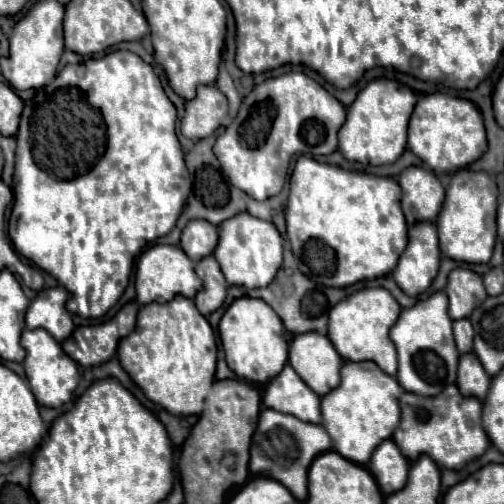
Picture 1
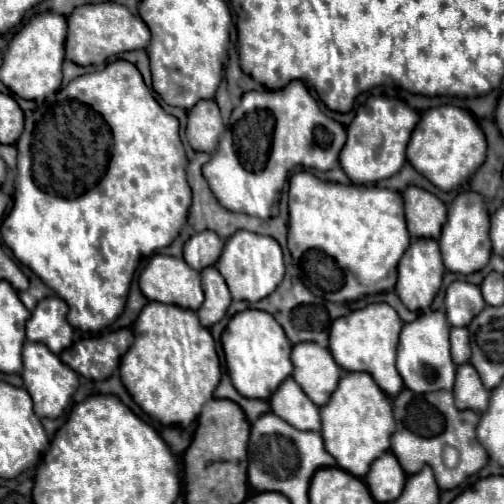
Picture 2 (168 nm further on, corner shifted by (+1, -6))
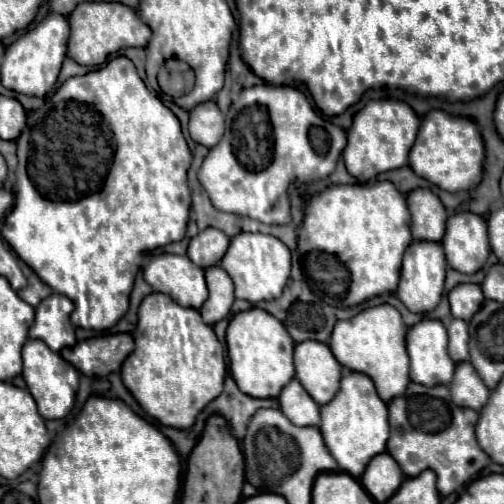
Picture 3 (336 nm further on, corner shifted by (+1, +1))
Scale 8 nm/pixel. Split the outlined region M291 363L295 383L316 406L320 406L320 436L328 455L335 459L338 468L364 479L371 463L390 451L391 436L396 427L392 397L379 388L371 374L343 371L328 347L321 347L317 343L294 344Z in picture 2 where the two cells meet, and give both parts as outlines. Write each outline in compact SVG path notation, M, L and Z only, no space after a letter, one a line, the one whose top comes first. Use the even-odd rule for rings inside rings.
M317 343L294 344L291 351L292 377L316 406L327 404L342 378L343 369L336 364L328 347Z
M343 371L335 392L332 392L327 404L320 407L320 419L324 448L344 472L364 479L371 463L390 451L391 436L396 427L392 397L385 394L367 372Z

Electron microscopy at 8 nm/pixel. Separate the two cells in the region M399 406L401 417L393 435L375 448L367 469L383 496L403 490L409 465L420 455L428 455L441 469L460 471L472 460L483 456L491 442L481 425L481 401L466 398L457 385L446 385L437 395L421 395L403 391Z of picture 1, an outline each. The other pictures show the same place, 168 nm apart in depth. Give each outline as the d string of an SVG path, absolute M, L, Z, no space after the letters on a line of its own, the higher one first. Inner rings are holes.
M446 385L437 395L421 395L412 391L403 391L400 395L399 406L401 417L393 430L394 443L399 447L404 457L416 461L420 455L428 455L441 469L460 471L472 460L483 456L491 442L481 425L481 401L477 398L466 398L457 390L457 385Z
M388 439L375 448L367 469L381 494L388 496L403 490L408 479L409 465L409 460L402 455L393 439Z

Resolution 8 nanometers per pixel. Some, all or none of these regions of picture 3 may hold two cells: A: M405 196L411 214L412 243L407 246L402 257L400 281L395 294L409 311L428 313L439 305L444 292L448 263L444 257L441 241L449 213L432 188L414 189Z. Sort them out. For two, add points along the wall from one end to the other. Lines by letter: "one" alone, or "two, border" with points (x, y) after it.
A: two, border (412, 240), (426, 240), (440, 242)

